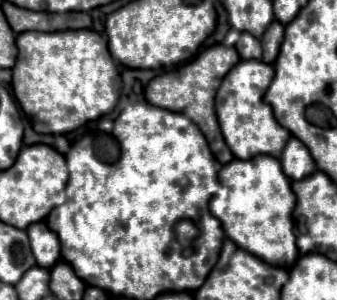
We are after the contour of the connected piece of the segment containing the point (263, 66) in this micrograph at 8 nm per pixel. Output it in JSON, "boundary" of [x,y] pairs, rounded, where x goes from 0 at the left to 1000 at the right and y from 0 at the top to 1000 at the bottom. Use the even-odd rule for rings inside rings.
{"boundary":[[[712,203],[659,263],[641,310],[641,383],[653,403],[671,483],[706,530],[736,530],[754,517],[831,523],[843,483],[861,463],[855,430],[843,430],[807,377],[801,350],[777,350],[777,323],[813,257],[813,223],[783,203]]]}

